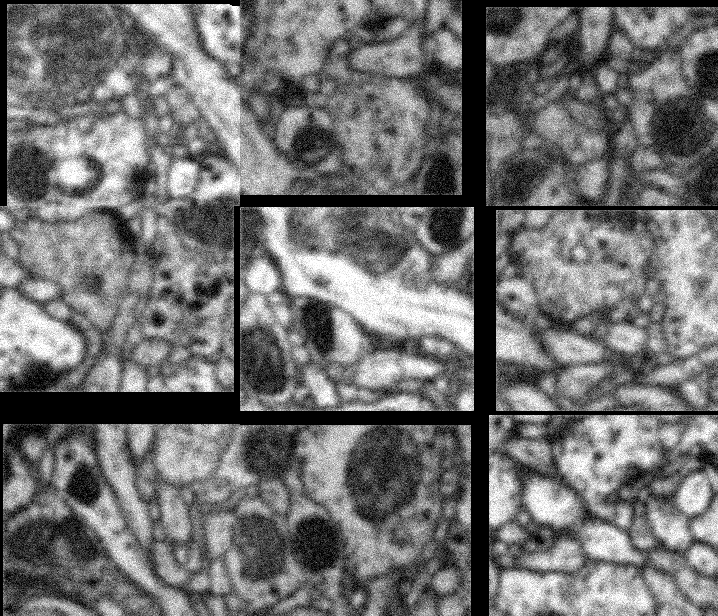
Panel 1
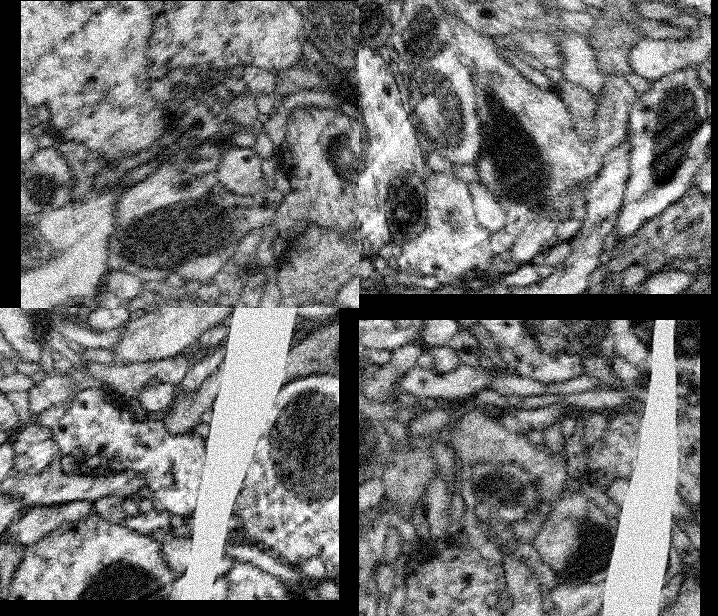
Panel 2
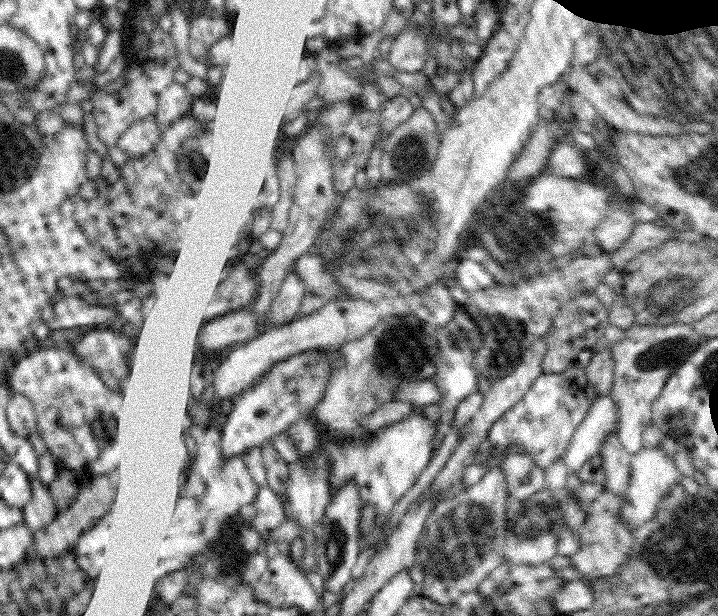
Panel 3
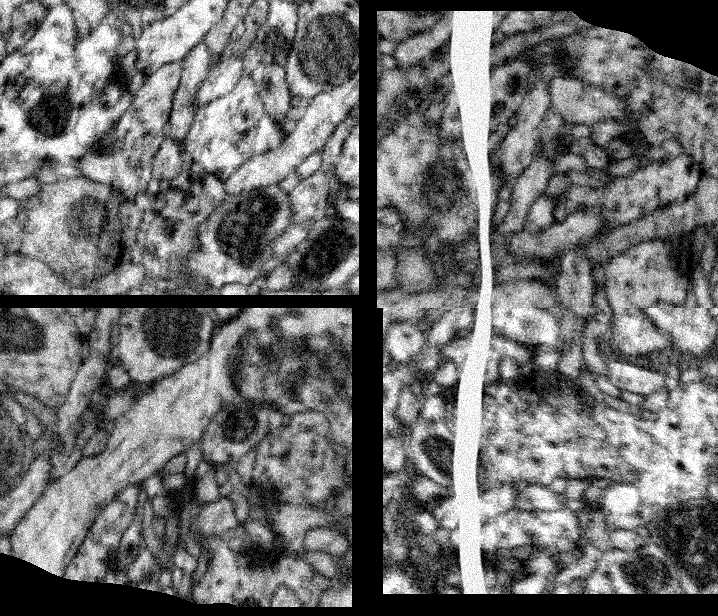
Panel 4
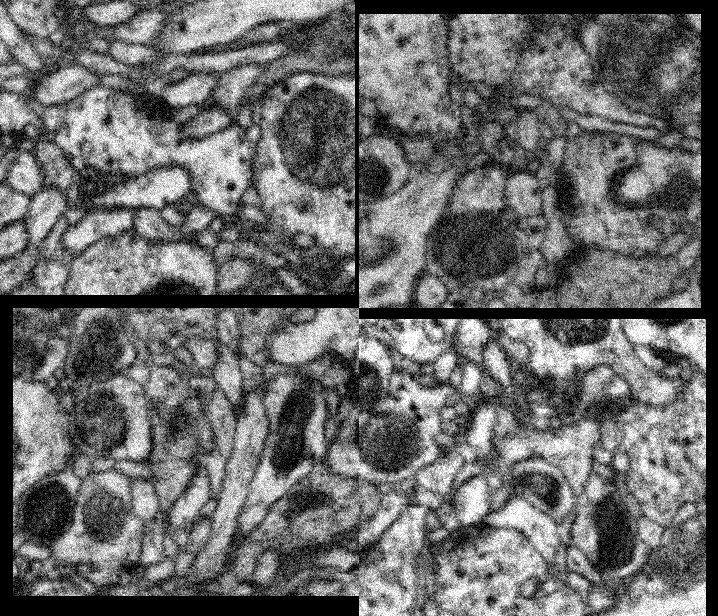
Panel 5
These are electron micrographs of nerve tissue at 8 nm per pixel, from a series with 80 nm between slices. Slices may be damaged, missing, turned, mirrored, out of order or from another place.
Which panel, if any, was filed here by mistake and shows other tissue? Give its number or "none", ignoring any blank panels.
none

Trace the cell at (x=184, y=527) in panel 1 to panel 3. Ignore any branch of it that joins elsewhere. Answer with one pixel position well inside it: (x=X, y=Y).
(x=602, y=416)

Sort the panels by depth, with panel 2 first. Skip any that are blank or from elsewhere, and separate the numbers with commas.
2, 5, 1, 4, 3

